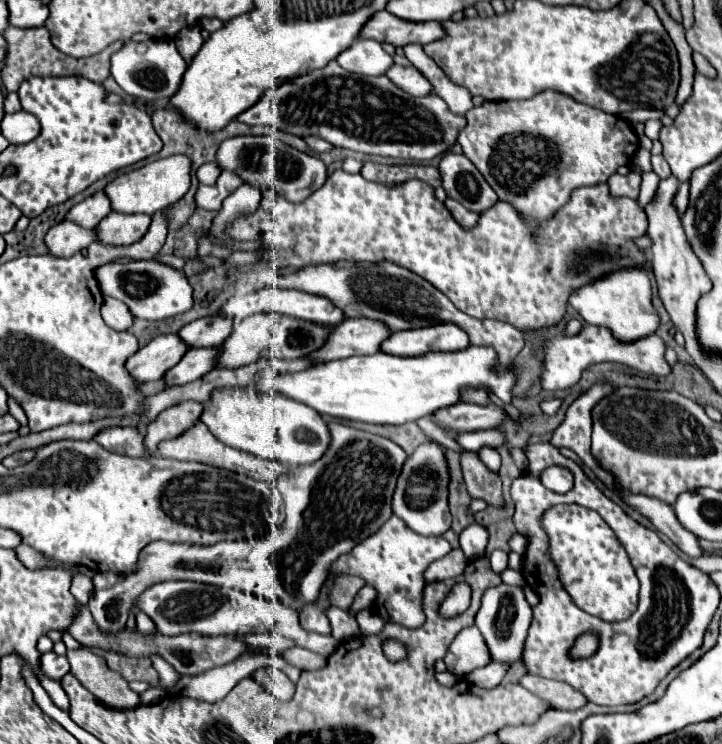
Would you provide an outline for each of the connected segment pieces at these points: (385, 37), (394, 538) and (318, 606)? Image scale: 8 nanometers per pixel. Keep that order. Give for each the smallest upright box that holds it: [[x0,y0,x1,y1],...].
[[358,10,444,46],[332,516,452,628],[300,586,330,634]]

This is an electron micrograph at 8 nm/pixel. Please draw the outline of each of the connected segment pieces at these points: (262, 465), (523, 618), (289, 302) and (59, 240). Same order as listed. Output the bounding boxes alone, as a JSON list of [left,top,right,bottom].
[[158,422,286,482],[476,584,532,664],[222,288,344,326],[46,220,98,256]]

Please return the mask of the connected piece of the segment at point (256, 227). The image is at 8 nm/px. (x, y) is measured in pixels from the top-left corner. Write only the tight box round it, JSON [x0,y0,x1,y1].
[226,170,648,332]

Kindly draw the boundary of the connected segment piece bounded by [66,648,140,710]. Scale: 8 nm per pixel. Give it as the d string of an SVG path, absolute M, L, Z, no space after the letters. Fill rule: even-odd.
M86 648L68 650L68 660L72 674L82 682L86 690L98 696L110 708L132 708L140 704L140 696L128 688L128 682L114 670L106 666L96 652Z

